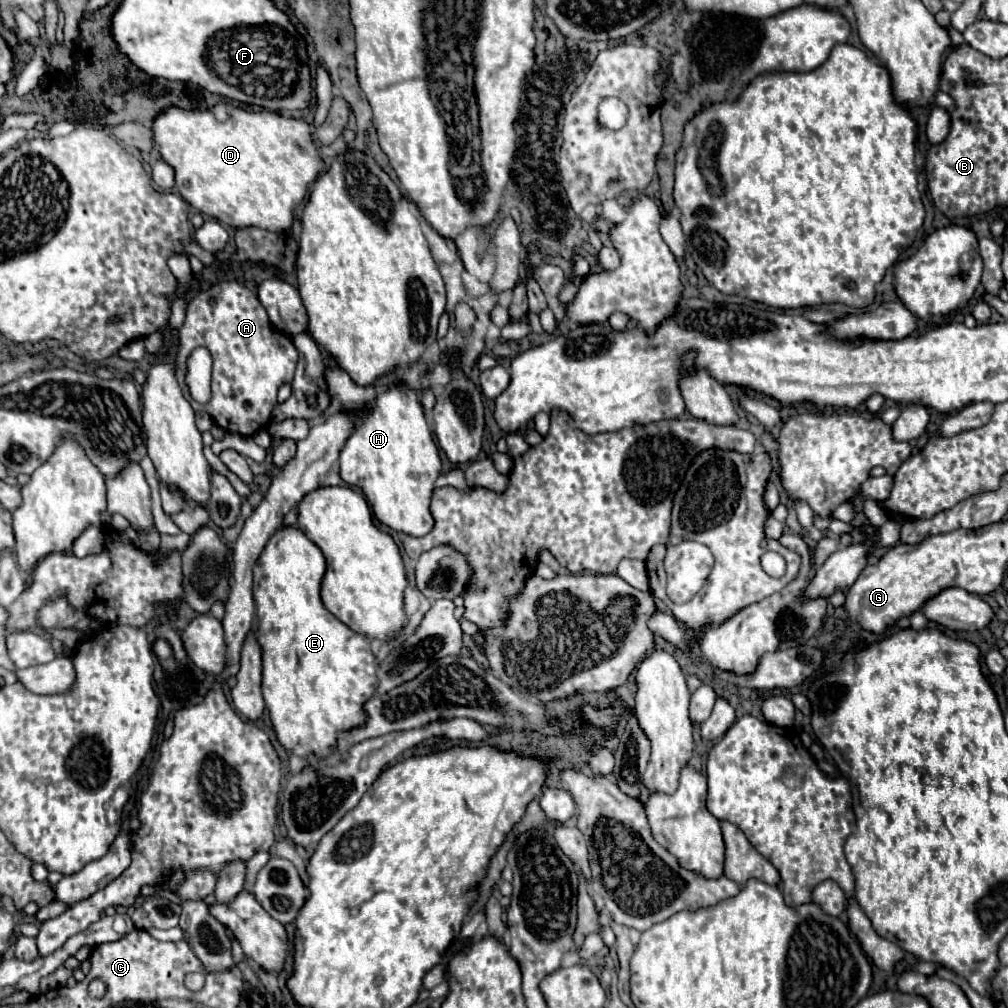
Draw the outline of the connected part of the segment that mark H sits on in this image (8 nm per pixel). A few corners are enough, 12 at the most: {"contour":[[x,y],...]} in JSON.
{"contour":[[327,370],[341,410],[363,410],[341,478],[395,532],[429,534],[441,474],[417,394],[393,376]]}

